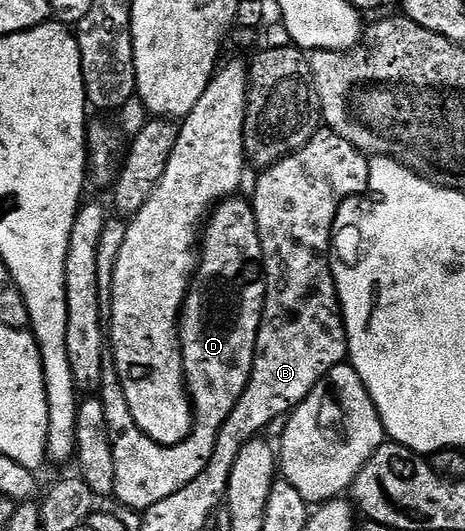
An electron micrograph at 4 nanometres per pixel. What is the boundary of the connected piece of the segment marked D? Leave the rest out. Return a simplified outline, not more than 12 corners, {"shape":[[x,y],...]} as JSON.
{"shape":[[252,204],[207,216],[180,310],[192,432],[130,417],[110,357],[98,397],[112,495],[137,513],[210,465],[250,381],[264,312]]}

